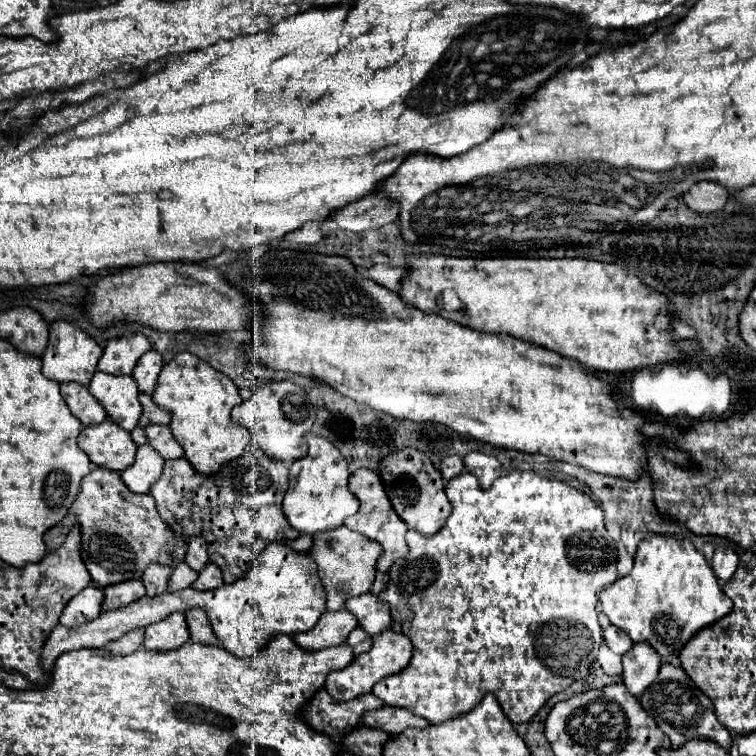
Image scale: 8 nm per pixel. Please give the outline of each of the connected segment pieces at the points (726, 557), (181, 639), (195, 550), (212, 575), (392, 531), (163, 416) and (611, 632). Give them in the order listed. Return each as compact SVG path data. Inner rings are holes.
M717 545L715 547L711 567L713 567L713 571L715 571L715 575L719 577L721 583L731 579L737 565L739 565L739 555L737 555L737 551L733 547L729 547L729 545Z
M171 613L159 623L145 627L145 641L143 645L147 649L163 651L163 649L175 649L181 647L189 639L187 623L183 613Z
M197 535L197 537L185 537L186 541L189 541L189 545L187 545L187 553L185 553L185 563L189 565L189 567L193 567L195 571L199 571L201 567L203 567L203 563L207 563L209 559L207 559L207 541L201 537L201 535Z
M207 563L201 571L199 571L199 577L197 581L193 583L195 589L199 591L207 591L207 589L215 589L223 585L223 575L221 575L221 569L215 565L215 563Z
M355 469L349 475L349 487L355 493L355 497L359 499L361 507L355 515L345 519L345 525L373 541L377 541L383 547L381 557L377 559L377 571L387 573L387 567L391 567L391 563L399 557L405 557L409 553L409 547L405 543L405 533L407 533L407 525L403 523L403 519L399 519L399 515L395 513L395 509L391 507L391 501L387 499L387 493L383 491L383 483L379 479L377 471L371 469Z
M141 393L139 395L139 401L143 405L143 413L141 413L141 419L139 419L139 425L141 427L147 427L151 423L161 423L161 425L167 425L171 415L167 413L167 409L159 409L159 405L153 401L151 395L147 393Z
M609 625L609 627L605 629L605 643L607 643L609 649L611 649L613 653L617 653L617 655L627 653L627 651L631 649L631 645L633 645L631 637L629 637L629 635L623 635L623 631L619 631L619 627L615 627L615 625Z

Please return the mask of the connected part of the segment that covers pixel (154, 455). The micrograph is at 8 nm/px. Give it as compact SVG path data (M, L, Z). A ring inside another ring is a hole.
M141 445L137 449L137 459L131 467L121 471L123 483L135 493L147 493L163 475L163 459L161 455L149 445Z

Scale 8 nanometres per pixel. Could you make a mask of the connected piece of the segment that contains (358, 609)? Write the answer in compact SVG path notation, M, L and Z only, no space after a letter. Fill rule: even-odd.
M363 593L363 595L347 599L345 609L351 611L357 617L359 627L365 629L369 635L381 633L381 631L391 627L389 607L379 603L377 597L371 595L371 593Z

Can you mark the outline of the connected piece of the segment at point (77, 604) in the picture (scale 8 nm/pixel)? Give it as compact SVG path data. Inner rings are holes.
M85 587L81 593L77 593L63 609L59 623L65 627L77 627L79 623L87 623L101 613L101 603L103 603L103 591L99 587Z

